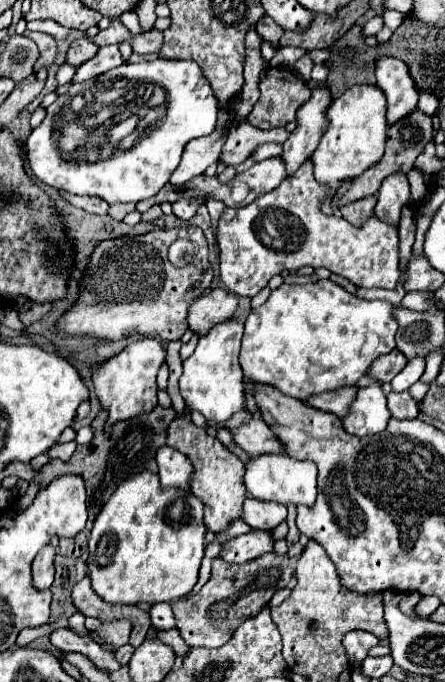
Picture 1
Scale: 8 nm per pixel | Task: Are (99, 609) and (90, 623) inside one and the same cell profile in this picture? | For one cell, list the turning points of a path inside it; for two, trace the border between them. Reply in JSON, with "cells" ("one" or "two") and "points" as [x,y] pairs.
{"cells":"two","points":[[87,618],[93,617],[102,622],[119,621],[119,619],[128,619],[133,624],[129,643]]}

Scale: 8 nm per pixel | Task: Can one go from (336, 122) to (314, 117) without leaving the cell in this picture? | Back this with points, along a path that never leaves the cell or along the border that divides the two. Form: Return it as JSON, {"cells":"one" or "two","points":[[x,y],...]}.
{"cells":"two","points":[[310,160],[311,155],[319,144],[323,129],[327,126],[326,114],[328,106],[334,101]]}

